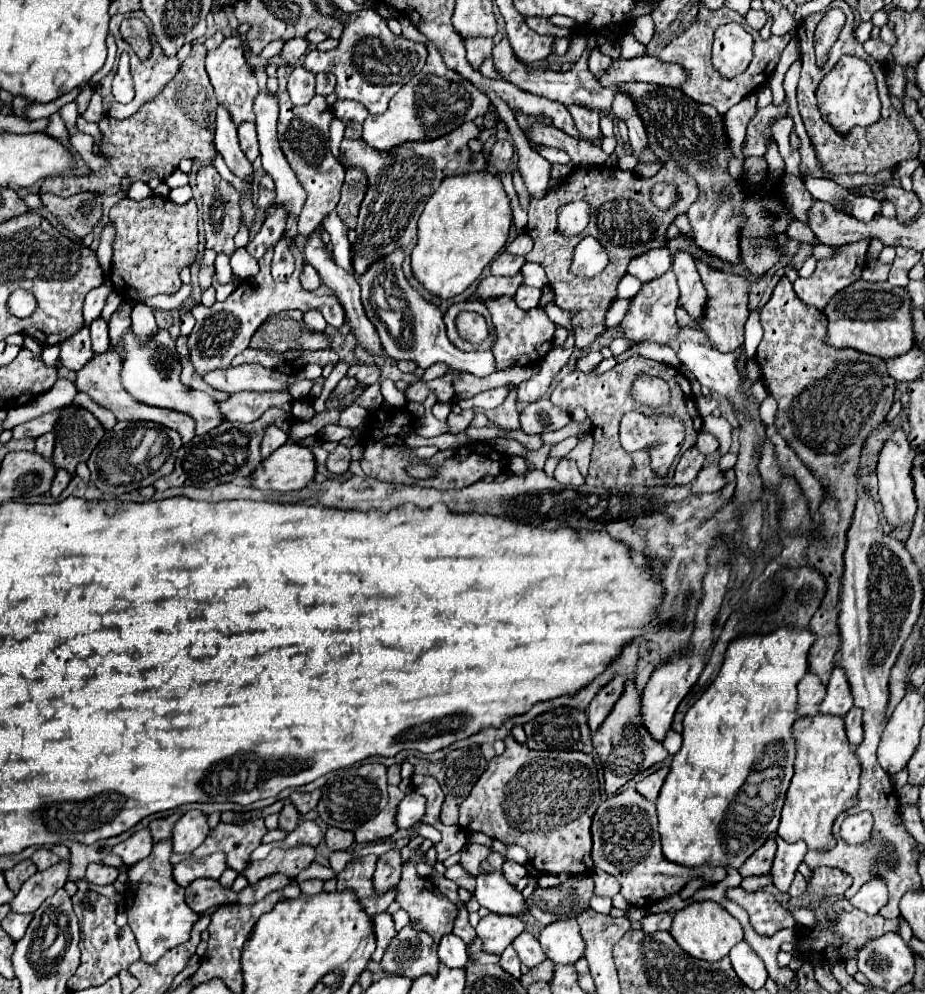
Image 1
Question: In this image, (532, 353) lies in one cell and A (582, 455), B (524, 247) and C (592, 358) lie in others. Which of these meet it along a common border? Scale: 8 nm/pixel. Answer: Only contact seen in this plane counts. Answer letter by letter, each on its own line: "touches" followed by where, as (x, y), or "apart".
A: apart
B: apart
C: apart

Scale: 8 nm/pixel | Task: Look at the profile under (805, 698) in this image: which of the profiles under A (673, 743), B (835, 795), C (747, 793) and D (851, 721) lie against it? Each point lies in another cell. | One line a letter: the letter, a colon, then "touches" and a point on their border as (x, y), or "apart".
A: apart
B: touches (808, 715)
C: touches (797, 693)
D: apart

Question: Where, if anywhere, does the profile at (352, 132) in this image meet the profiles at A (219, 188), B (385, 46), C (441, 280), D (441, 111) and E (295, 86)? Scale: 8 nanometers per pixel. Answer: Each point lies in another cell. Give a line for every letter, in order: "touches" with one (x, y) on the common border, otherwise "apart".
A: apart
B: touches (357, 101)
C: touches (433, 192)
D: touches (406, 141)
E: apart

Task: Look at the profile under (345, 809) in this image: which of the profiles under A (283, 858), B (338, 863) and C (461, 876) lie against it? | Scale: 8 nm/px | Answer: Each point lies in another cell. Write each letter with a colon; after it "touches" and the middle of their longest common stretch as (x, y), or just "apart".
A: apart
B: apart
C: apart

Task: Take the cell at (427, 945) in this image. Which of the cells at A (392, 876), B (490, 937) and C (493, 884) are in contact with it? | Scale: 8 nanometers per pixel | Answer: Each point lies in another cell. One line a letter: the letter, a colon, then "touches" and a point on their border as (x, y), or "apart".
A: apart
B: apart
C: apart

